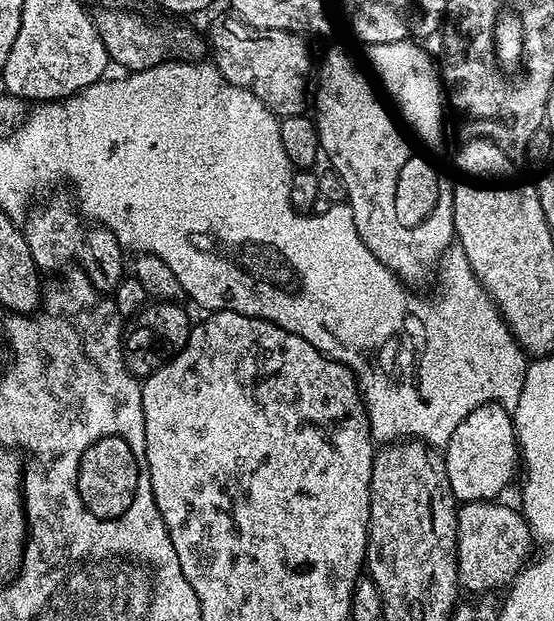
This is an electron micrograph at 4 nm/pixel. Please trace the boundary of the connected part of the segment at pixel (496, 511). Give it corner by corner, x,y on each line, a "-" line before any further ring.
492,500
463,503
457,514
457,574
458,583
466,591
484,592
500,586
511,585
523,566
527,565
528,550
532,547
533,535
519,509
512,509

